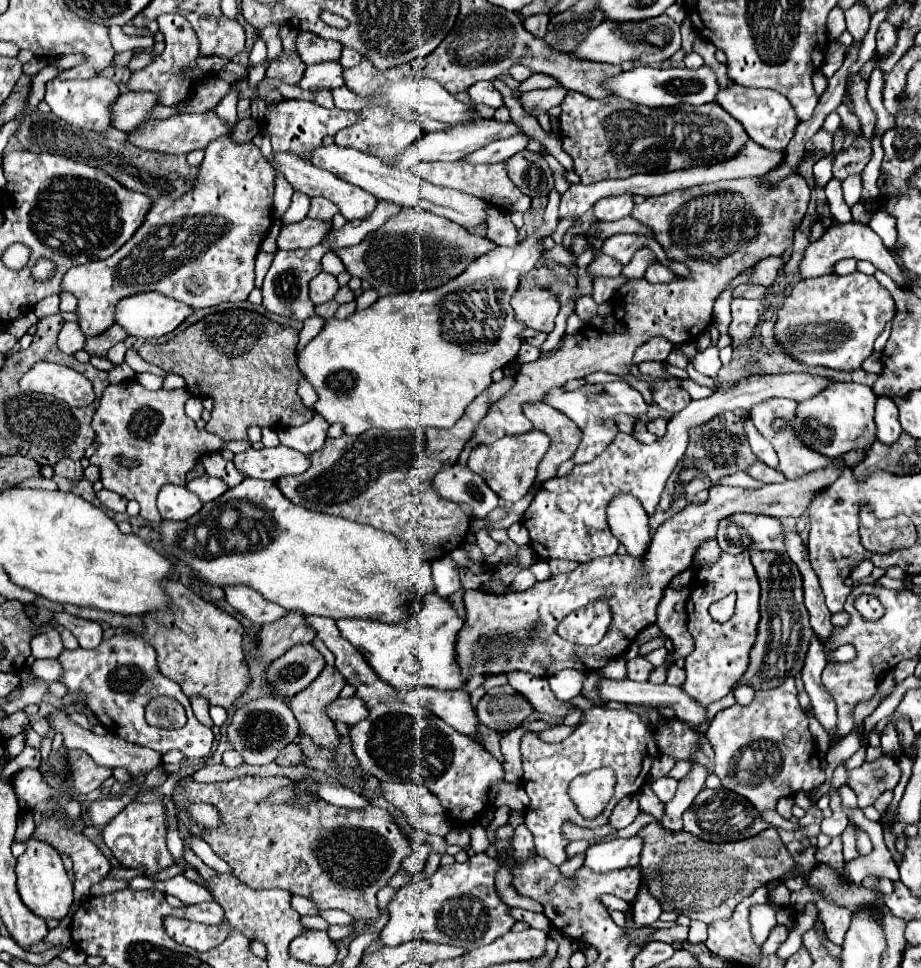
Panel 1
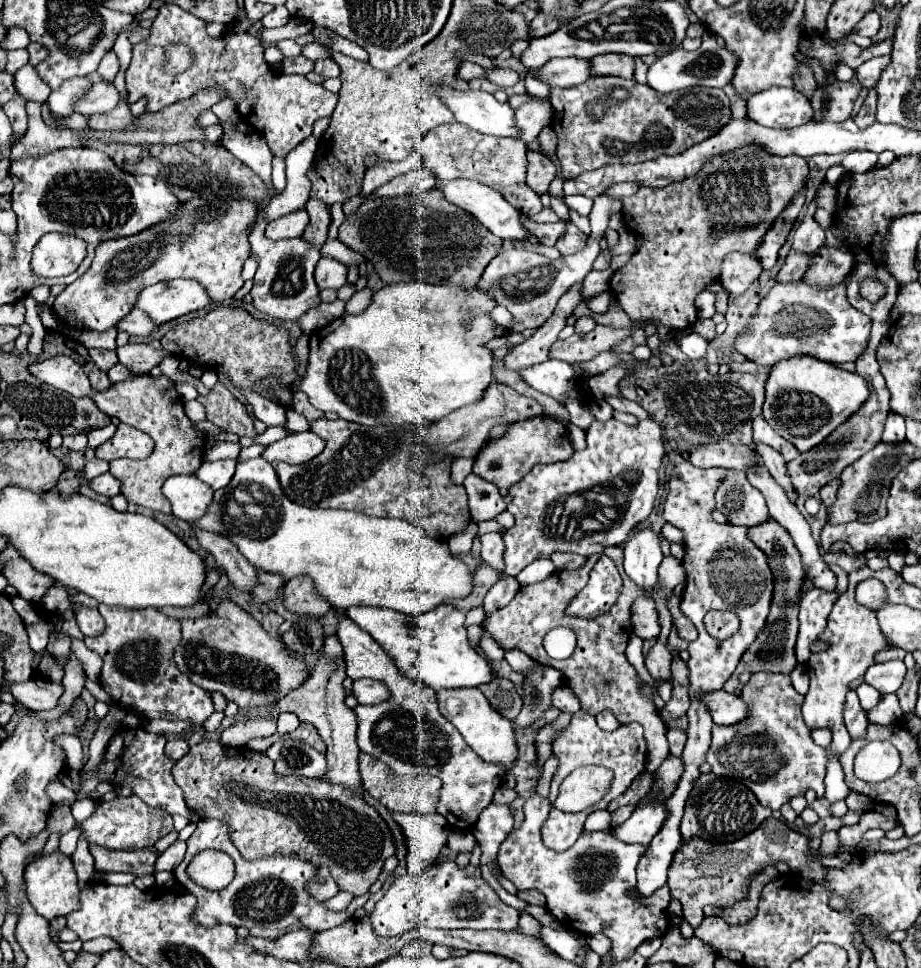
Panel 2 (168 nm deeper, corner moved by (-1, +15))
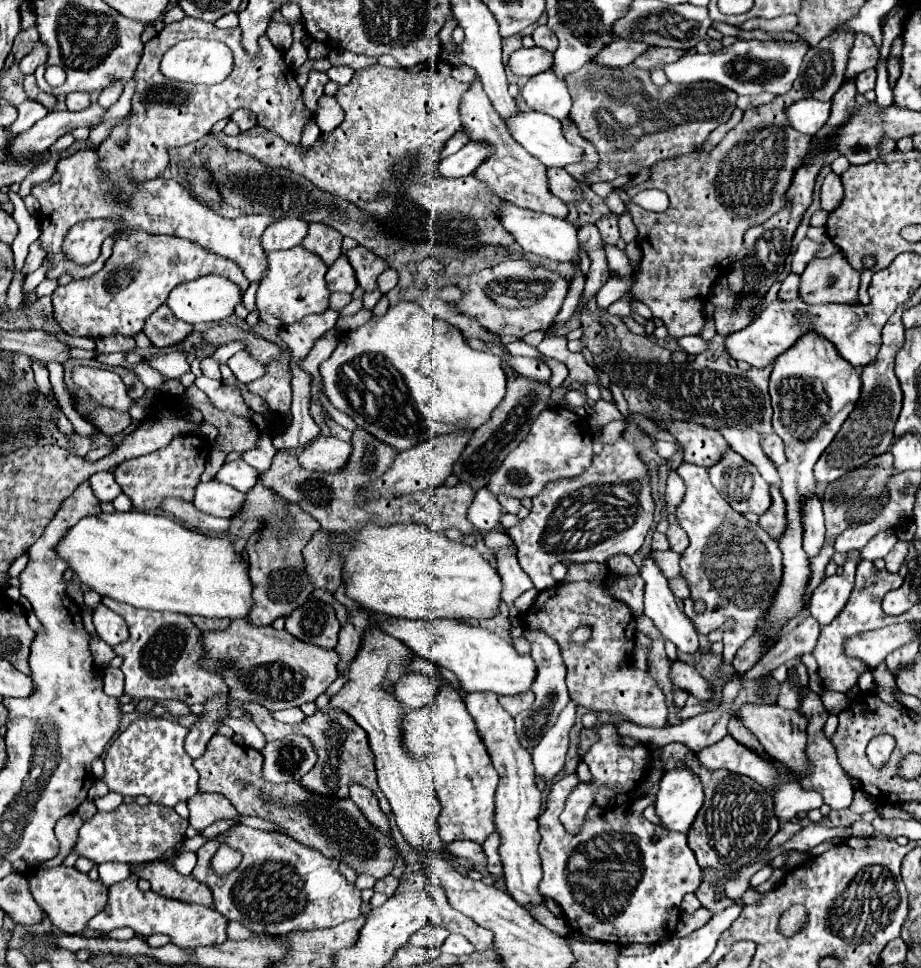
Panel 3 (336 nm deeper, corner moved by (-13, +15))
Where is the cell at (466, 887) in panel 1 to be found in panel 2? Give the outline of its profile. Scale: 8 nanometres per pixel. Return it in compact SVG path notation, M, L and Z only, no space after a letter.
M440 862L420 876L404 874L396 878L378 900L370 922L378 936L400 936L418 926L442 930L514 930L518 926L518 910L506 906L472 864L458 868L454 862Z

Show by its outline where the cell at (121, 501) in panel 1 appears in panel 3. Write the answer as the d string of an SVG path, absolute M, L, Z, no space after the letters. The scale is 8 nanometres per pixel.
M98 472L98 474L90 476L90 484L100 502L112 502L122 492L122 488L114 480L112 472Z

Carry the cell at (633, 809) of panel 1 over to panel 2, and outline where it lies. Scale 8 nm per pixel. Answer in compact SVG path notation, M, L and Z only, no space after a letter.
M622 806L612 814L611 827L620 826L622 822L626 822L634 812L634 806Z

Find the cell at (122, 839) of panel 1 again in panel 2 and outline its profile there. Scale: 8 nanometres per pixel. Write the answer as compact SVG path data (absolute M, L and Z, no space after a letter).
M116 796L112 802L100 802L98 810L82 822L80 832L86 836L88 844L102 846L108 850L140 850L154 846L160 838L174 830L172 816L160 808L146 806L138 796Z

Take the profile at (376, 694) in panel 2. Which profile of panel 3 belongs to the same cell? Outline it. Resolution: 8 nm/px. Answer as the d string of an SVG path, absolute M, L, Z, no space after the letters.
M406 674L396 684L392 684L392 692L404 708L420 708L434 700L436 686L438 686L436 678Z

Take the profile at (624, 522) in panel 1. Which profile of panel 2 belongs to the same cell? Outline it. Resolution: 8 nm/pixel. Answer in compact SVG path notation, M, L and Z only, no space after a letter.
M636 530L624 544L624 572L650 594L658 582L658 566L662 558L660 538L652 530Z

